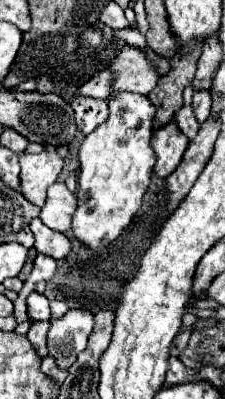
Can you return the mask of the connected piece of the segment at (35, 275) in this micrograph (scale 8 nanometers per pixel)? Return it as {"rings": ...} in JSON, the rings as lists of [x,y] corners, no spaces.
{"rings":[[[37,254],[37,258],[35,258],[35,266],[33,266],[33,272],[31,272],[29,278],[25,280],[23,290],[19,292],[19,298],[17,298],[17,300],[25,302],[27,296],[35,290],[35,284],[41,282],[41,280],[49,280],[53,274],[55,274],[55,260],[49,258],[49,256],[45,256],[45,254]]]}

